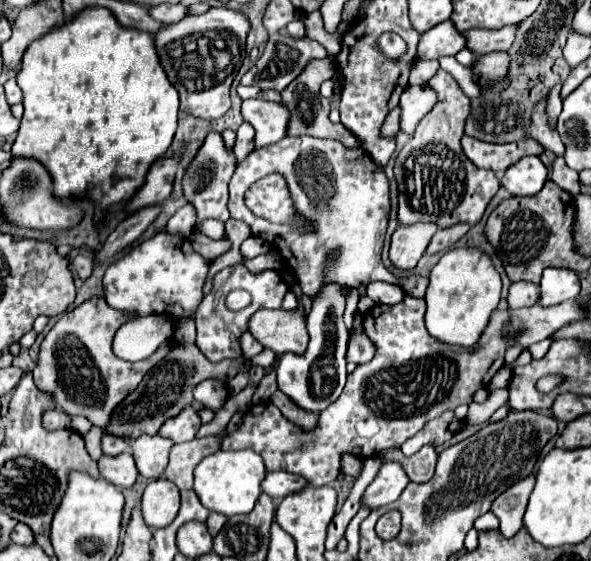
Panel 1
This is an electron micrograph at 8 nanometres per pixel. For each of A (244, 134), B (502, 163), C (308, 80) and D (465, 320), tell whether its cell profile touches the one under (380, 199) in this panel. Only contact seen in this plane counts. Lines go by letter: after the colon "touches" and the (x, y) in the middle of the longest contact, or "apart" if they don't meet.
A: touches (246, 157)
B: apart
C: touches (323, 138)
D: touches (427, 287)

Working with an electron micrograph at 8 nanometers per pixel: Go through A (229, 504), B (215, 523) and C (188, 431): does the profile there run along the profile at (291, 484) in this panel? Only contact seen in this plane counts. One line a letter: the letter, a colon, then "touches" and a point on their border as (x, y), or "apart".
A: touches (261, 481)
B: apart
C: apart

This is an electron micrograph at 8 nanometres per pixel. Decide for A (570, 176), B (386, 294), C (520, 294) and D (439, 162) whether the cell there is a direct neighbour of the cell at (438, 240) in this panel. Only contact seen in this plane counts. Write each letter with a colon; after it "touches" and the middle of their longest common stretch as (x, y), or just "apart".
A: apart
B: apart
C: apart
D: touches (455, 223)

